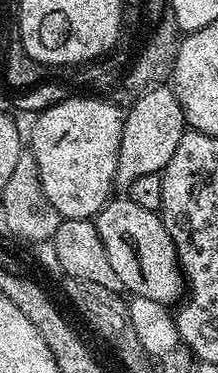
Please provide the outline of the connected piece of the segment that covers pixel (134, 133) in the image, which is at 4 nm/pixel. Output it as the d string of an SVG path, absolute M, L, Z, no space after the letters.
M167 84L145 92L137 101L131 103L126 114L127 119L122 119L121 122L123 131L115 169L115 186L119 188L130 188L133 180L140 176L162 172L169 160L173 160L173 152L177 152L177 144L181 144L181 136L185 133L183 109L174 89Z

